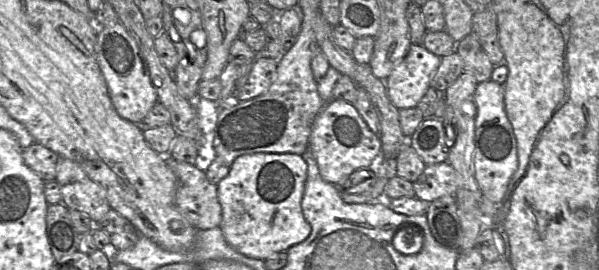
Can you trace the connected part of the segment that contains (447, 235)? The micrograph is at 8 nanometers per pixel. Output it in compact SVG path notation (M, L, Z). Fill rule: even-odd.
M443 196L430 202L426 217L431 235L440 245L460 250L462 229L454 196Z

